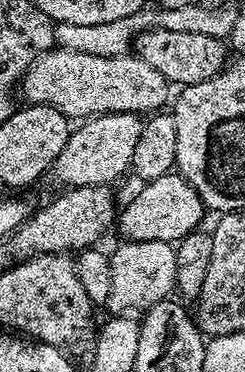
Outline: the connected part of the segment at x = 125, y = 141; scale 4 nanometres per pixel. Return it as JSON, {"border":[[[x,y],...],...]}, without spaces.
{"border":[[[112,111],[108,115],[93,115],[81,122],[79,124],[80,127],[77,129],[69,130],[68,140],[66,141],[66,145],[62,145],[62,153],[58,153],[58,157],[52,163],[52,168],[48,171],[46,176],[47,182],[52,183],[64,183],[60,185],[71,185],[72,187],[103,187],[105,185],[112,185],[112,182],[115,179],[120,179],[124,174],[129,174],[130,168],[132,166],[132,158],[134,157],[134,148],[138,145],[138,137],[142,133],[142,125],[144,124],[144,119],[141,118],[137,112],[134,111]]]}

